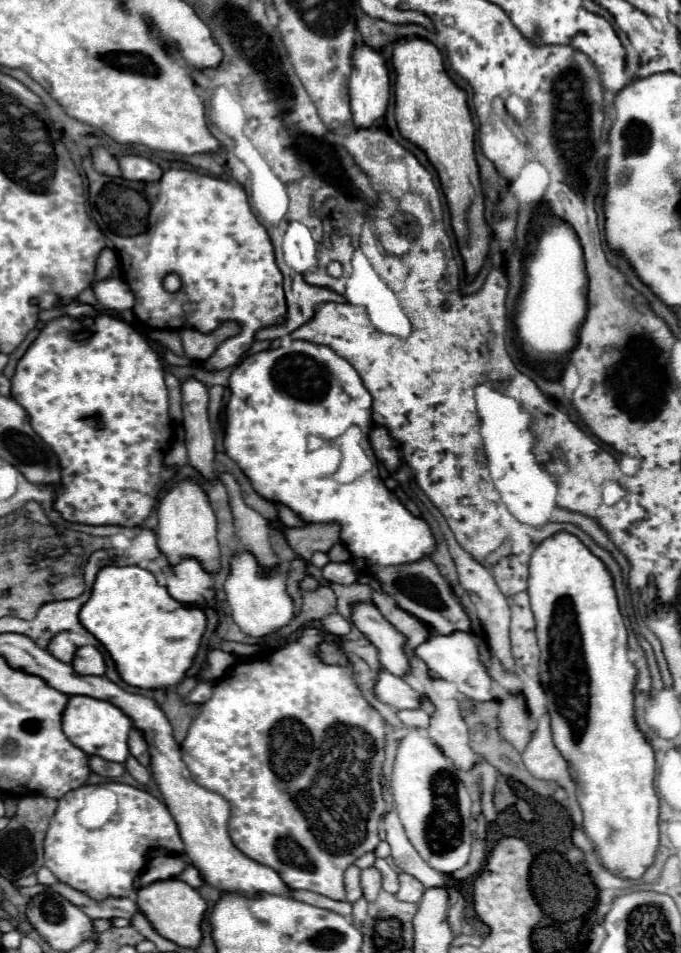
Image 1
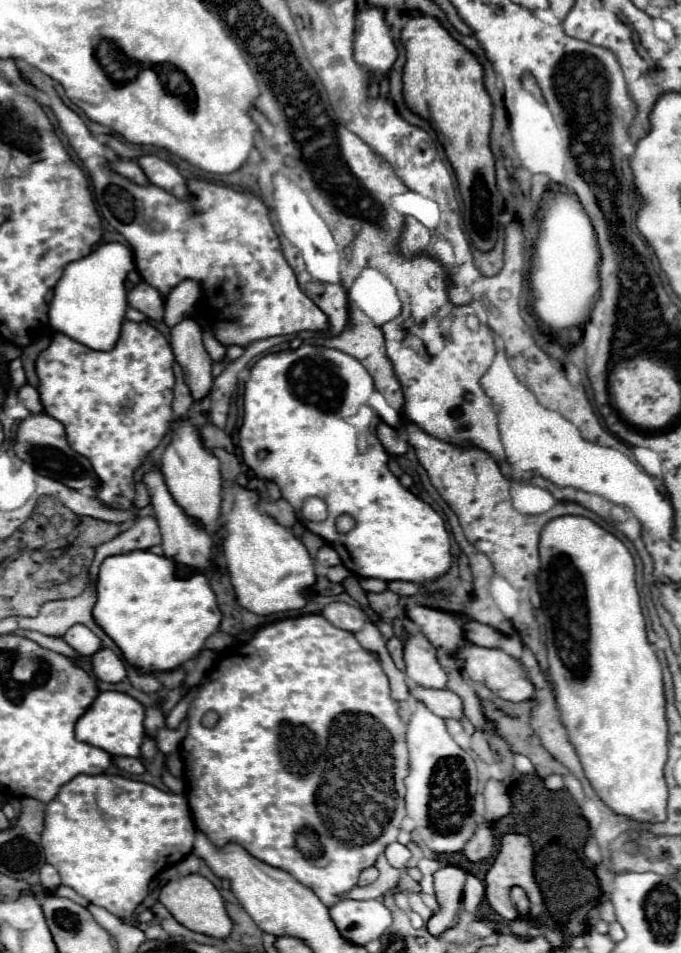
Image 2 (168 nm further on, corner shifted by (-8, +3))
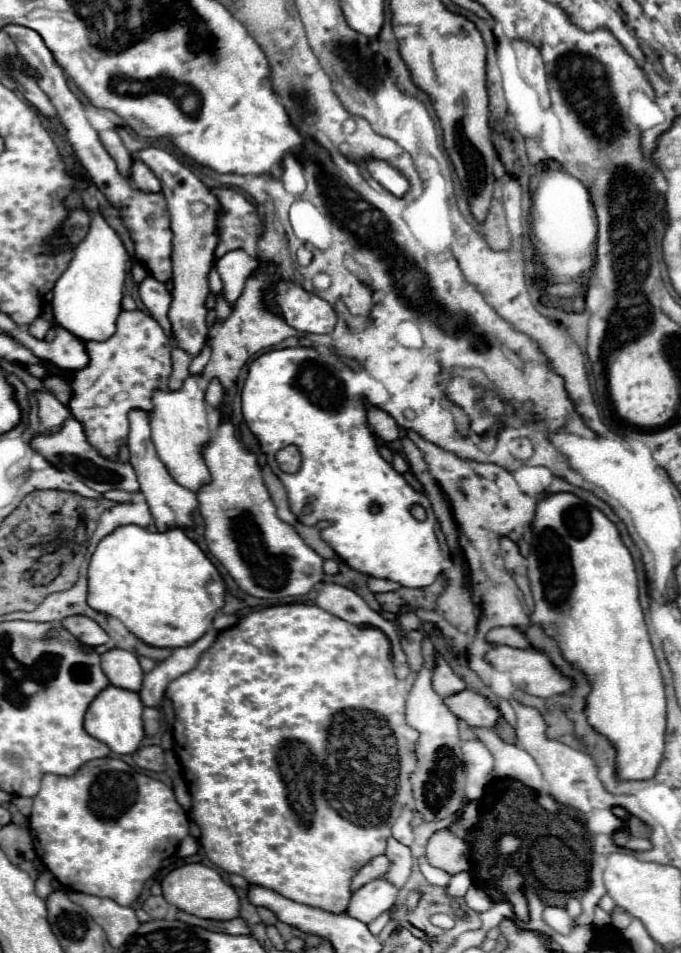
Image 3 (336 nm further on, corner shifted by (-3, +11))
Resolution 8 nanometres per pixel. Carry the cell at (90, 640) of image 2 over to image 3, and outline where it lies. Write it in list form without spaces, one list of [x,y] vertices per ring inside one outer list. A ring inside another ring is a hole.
[[[66,617],[66,621],[62,621],[62,625],[66,625],[66,629],[70,629],[70,633],[74,633],[74,637],[78,637],[82,641],[82,645],[104,645],[108,643],[108,633],[90,617]]]

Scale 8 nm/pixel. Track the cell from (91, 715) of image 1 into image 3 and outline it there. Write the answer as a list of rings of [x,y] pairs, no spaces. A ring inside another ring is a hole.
[[[110,685],[92,701],[90,709],[86,711],[84,727],[92,737],[106,743],[114,753],[128,755],[128,753],[134,753],[144,739],[142,709],[144,709],[144,705],[142,705],[138,693],[132,693],[132,691],[118,689],[118,687]]]

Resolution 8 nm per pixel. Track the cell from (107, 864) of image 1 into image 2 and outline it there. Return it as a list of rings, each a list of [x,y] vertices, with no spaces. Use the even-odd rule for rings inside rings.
[[[79,775],[63,785],[57,797],[47,803],[43,849],[47,863],[59,871],[63,885],[75,889],[81,897],[107,909],[119,919],[127,919],[147,897],[149,881],[159,871],[175,865],[191,853],[195,835],[197,831],[185,795],[165,793],[149,783],[133,781],[121,775]],[[103,813],[111,815],[113,821],[105,821],[101,817]]]

